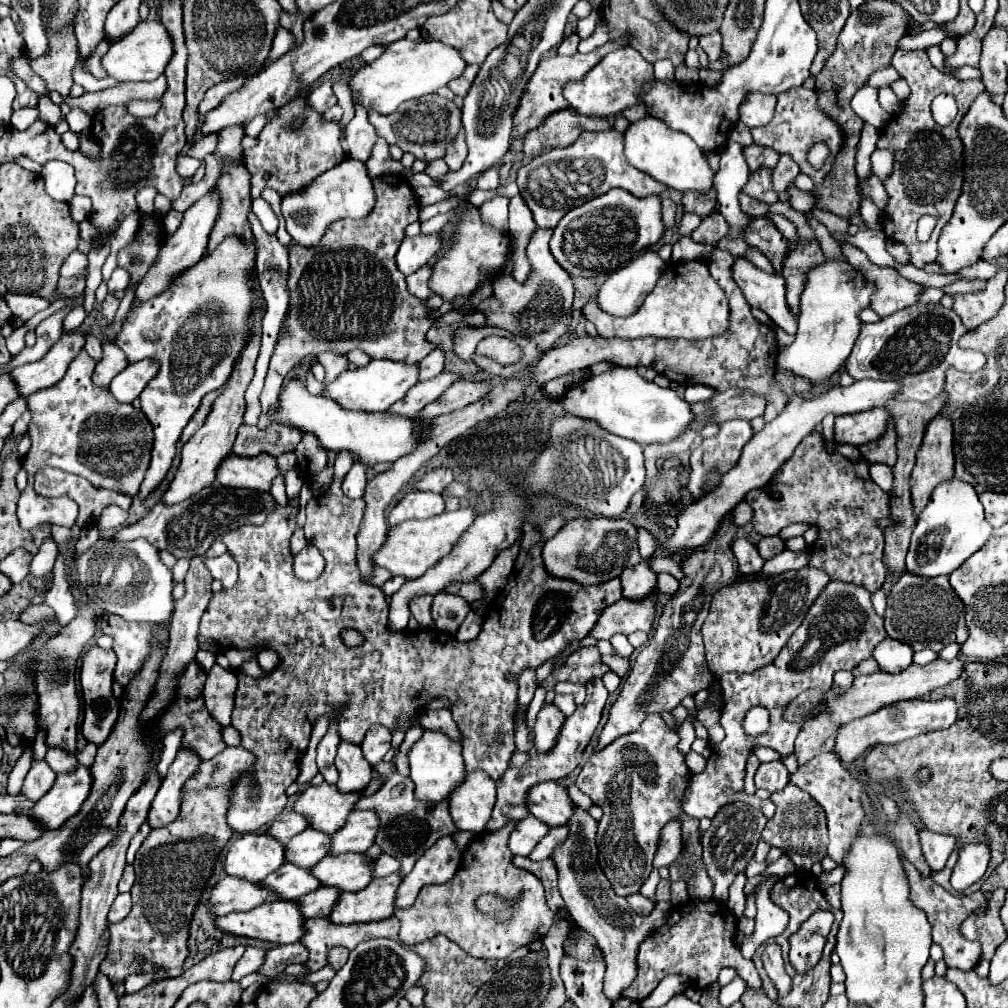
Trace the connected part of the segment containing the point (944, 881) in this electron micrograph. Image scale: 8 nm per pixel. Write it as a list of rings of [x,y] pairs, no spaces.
[[[950,857],[950,859],[948,859],[948,863],[946,863],[946,867],[944,867],[940,873],[932,873],[932,879],[934,879],[938,885],[942,885],[946,891],[950,891],[950,893],[954,891],[954,889],[952,889],[952,885],[950,885],[950,875],[952,875],[954,861],[956,861],[956,859],[954,859],[954,857]]]

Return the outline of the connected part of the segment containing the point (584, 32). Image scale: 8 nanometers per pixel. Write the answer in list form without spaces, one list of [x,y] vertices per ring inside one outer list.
[[[593,9],[588,17],[584,17],[584,19],[580,19],[580,21],[578,21],[576,33],[578,33],[578,35],[580,35],[582,39],[590,37],[590,35],[592,35],[592,33],[594,32],[598,21],[600,21],[598,11]]]

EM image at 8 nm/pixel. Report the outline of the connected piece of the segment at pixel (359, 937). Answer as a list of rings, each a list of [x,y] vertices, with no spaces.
[[[388,917],[380,919],[374,923],[352,923],[352,925],[338,925],[330,923],[330,919],[308,919],[306,921],[306,935],[302,937],[302,943],[310,951],[308,959],[308,969],[318,971],[326,965],[326,953],[328,949],[342,945],[346,949],[354,949],[358,943],[366,939],[376,939],[376,937],[388,937],[398,941],[398,919]]]

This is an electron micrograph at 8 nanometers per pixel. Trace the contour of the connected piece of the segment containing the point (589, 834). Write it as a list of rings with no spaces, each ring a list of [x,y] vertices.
[[[576,807],[570,823],[570,837],[562,847],[552,853],[552,859],[558,867],[558,887],[570,917],[576,921],[578,927],[590,931],[606,959],[606,977],[604,977],[604,993],[610,1001],[618,999],[622,991],[634,981],[636,977],[636,953],[640,941],[662,927],[674,909],[672,903],[656,903],[654,911],[646,917],[636,915],[630,911],[624,897],[618,897],[610,887],[606,875],[598,865],[598,847],[596,847],[596,821]]]

